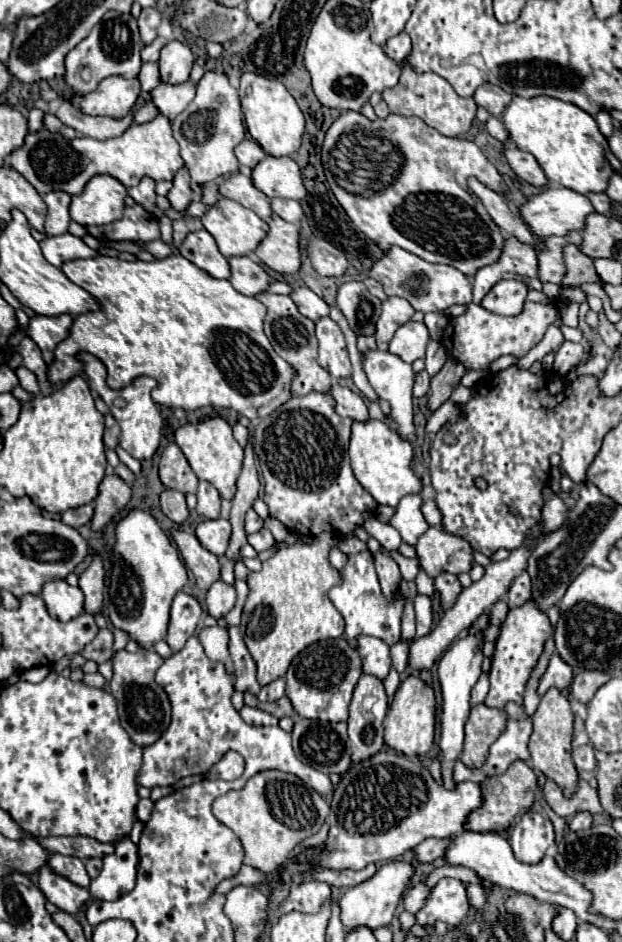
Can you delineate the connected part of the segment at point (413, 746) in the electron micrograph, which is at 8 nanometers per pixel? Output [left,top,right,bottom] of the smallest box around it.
[383,677,435,757]

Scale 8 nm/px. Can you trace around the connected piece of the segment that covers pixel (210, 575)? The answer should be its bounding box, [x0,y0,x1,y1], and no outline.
[173,531,219,591]

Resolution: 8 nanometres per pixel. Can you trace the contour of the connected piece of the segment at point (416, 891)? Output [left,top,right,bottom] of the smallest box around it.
[403,883,429,913]

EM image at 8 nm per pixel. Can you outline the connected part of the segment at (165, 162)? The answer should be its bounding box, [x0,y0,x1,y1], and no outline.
[7,115,185,195]

